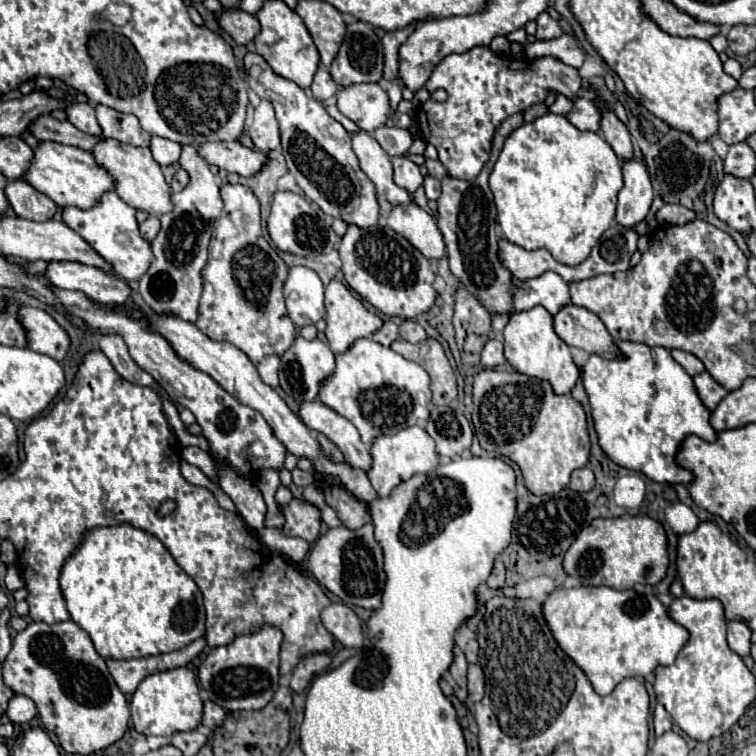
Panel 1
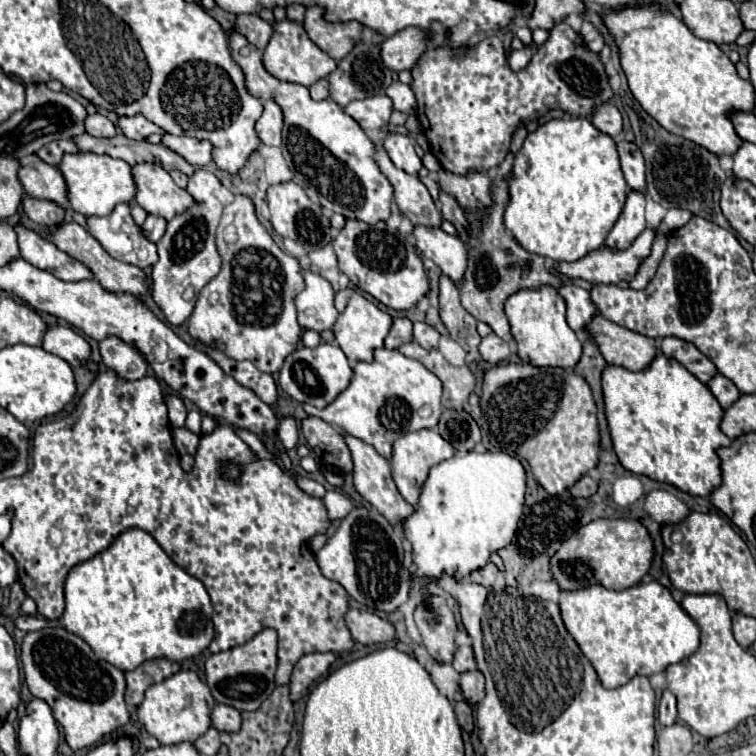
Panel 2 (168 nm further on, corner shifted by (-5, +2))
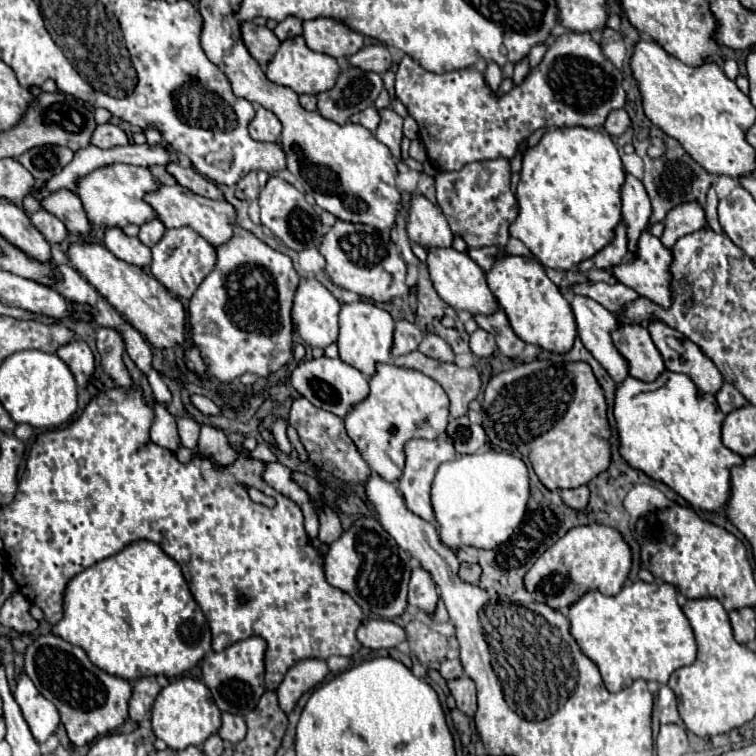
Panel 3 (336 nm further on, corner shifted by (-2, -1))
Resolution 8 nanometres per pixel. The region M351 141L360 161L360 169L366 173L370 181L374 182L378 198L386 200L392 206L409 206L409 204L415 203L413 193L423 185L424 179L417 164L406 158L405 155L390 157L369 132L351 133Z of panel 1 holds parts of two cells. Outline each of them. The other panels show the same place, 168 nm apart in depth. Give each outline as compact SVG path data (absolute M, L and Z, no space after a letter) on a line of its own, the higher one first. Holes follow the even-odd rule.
M357 131L351 133L351 141L360 161L360 169L374 182L378 198L386 200L392 206L409 206L415 203L413 194L394 183L391 157L373 135Z
M405 155L391 157L393 167L393 180L397 186L413 194L419 186L423 185L423 175L419 166Z

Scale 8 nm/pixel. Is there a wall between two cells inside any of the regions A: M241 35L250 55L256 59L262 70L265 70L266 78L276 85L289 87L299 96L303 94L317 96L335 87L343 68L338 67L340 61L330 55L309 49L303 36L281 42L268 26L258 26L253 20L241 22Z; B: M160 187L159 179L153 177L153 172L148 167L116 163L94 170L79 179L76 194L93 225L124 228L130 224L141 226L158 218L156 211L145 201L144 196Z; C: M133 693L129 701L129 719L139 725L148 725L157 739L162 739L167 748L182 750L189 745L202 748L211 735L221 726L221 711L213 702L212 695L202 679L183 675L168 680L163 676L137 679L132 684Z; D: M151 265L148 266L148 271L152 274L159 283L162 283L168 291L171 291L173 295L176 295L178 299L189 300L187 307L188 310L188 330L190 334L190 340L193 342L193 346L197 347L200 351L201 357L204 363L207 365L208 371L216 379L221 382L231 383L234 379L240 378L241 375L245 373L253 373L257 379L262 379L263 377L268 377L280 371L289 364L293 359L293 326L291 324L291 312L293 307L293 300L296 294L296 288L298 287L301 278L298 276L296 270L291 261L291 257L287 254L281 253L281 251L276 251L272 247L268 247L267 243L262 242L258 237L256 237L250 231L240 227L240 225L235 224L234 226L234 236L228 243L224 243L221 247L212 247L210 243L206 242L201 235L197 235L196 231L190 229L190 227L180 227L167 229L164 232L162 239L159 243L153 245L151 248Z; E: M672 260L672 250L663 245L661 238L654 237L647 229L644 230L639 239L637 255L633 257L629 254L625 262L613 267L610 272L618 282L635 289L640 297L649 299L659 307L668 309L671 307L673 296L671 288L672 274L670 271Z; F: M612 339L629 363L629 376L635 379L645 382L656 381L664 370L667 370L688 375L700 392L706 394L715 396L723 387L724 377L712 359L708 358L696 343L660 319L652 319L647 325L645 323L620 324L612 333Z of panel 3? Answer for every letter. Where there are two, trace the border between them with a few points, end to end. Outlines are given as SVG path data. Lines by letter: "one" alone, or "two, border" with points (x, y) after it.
A: two, border (281, 42), (277, 51), (267, 63), (265, 70)
B: one
C: two, border (169, 680), (167, 685), (154, 699), (150, 710), (149, 723)
D: two, border (217, 248), (215, 264), (199, 283), (189, 300)
E: one
F: two, border (646, 325), (649, 336), (657, 348), (666, 369)

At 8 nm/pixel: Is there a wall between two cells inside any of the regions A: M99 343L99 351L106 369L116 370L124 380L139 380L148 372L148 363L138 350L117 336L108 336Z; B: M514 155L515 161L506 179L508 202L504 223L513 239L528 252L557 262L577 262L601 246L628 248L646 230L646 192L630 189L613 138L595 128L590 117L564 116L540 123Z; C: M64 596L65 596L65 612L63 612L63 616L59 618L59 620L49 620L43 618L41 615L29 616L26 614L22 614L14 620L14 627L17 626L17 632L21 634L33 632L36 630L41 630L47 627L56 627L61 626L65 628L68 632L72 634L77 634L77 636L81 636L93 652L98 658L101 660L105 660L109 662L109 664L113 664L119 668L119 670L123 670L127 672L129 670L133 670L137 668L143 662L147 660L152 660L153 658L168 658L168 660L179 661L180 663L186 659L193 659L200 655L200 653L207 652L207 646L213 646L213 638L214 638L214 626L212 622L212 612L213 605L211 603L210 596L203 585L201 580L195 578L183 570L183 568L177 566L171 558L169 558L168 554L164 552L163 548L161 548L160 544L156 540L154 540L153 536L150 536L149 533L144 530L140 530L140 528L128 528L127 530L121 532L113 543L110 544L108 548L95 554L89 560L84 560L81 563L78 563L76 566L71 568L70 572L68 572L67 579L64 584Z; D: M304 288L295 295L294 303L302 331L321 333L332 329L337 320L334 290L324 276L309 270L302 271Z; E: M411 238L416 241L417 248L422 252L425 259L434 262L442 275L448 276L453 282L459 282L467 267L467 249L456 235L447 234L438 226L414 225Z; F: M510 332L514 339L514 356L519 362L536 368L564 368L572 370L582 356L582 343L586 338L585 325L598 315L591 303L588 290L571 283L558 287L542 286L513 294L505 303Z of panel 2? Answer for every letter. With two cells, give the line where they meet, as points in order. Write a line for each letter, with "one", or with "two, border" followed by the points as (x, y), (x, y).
A: one
B: two, border (630, 189), (626, 193), (626, 198), (616, 221), (606, 235), (603, 242), (604, 245)
C: one
D: one
E: one
F: two, border (556, 287), (555, 290), (565, 305), (566, 323), (581, 339)

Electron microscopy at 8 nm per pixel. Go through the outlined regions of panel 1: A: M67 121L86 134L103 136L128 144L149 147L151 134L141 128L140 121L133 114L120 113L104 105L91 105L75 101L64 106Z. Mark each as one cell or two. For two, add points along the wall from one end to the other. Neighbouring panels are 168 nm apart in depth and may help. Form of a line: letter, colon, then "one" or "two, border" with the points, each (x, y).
A: two, border (94, 106), (95, 118), (101, 128), (102, 135)

